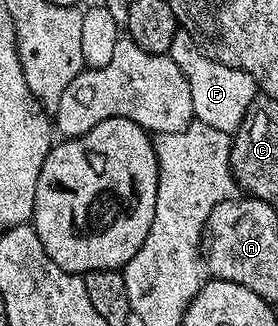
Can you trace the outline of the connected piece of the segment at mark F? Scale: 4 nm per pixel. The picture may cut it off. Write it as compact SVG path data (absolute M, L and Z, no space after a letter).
M183 29L177 30L176 36L173 37L170 54L190 85L190 101L194 101L194 119L205 122L213 129L234 133L242 117L246 117L250 101L254 101L258 94L258 84L254 77L245 71L222 65L217 59L207 55L193 39L192 34Z

